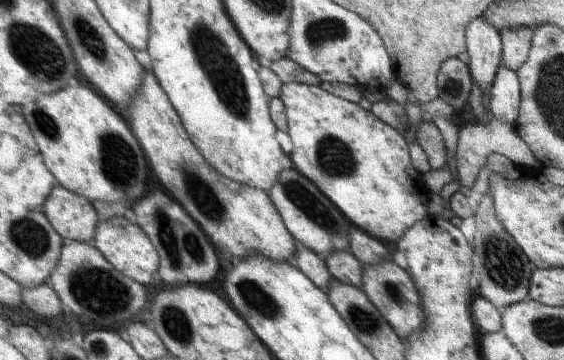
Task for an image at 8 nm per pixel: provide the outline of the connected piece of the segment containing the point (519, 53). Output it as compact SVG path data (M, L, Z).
M518 28L513 30L502 30L502 65L517 72L519 67L527 60L531 41L531 28Z

